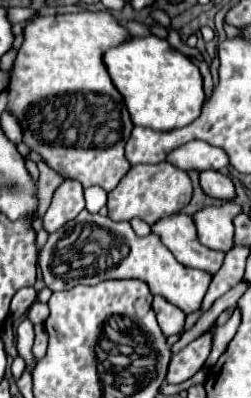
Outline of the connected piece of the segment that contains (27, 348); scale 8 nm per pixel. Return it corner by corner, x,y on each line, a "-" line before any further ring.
25,318
17,328
17,350
19,350
21,356
25,356
29,370
33,370
33,366
35,366
31,346
33,346
33,324
31,324
29,318

